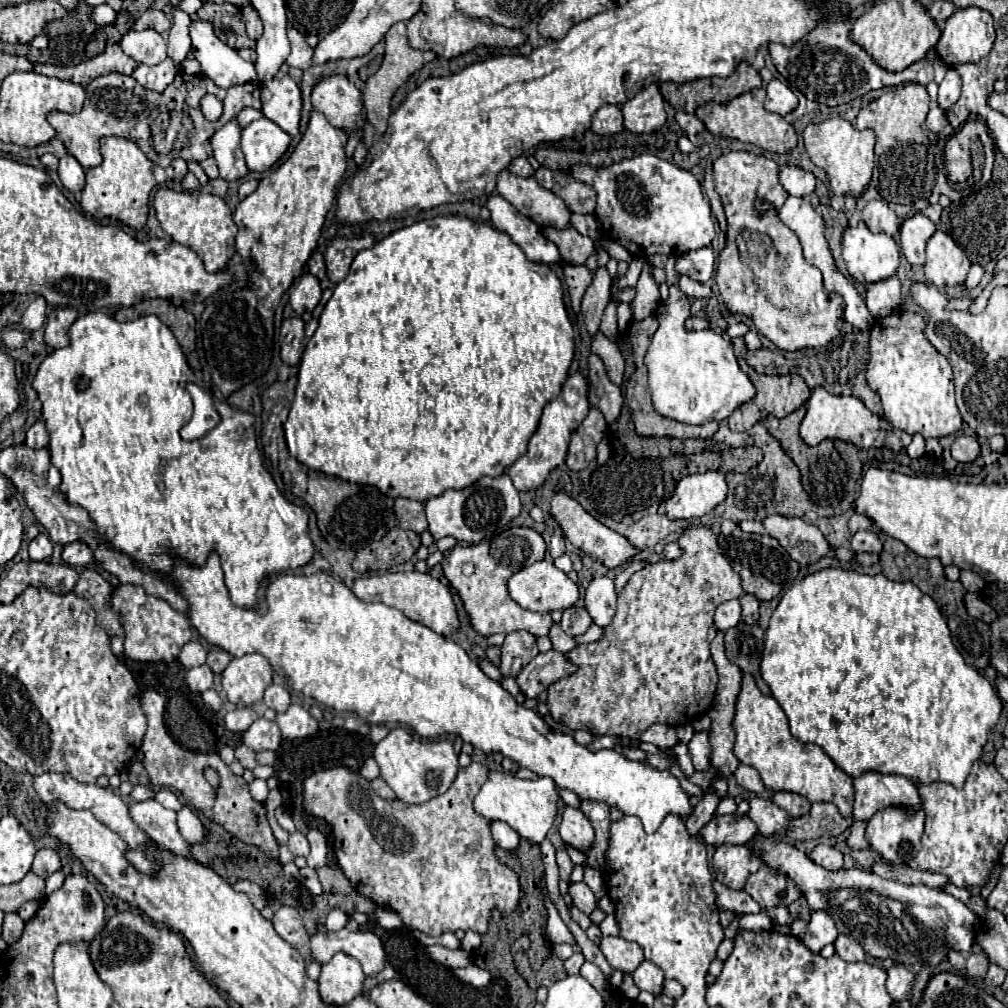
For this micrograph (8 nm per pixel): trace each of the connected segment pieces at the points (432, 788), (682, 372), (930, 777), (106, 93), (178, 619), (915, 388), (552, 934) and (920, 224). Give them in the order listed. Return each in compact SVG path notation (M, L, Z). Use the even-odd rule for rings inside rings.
M407 728L391 730L373 752L379 764L381 778L393 788L395 796L407 804L423 804L439 794L443 794L455 780L459 764L453 744L449 740L421 740Z
M677 284L669 286L669 298L659 304L655 318L659 320L659 328L651 338L645 364L649 368L653 406L661 416L685 424L721 422L737 406L755 396L755 386L739 368L731 342L717 332L693 332L685 328L685 320L689 318L689 298Z
M823 568L813 574L807 574L801 582L793 584L773 610L765 632L765 648L761 656L761 676L769 684L773 698L779 702L783 712L787 714L791 734L799 742L813 742L821 746L829 758L851 778L863 772L881 772L881 774L899 774L909 778L911 782L931 784L931 782L949 782L955 788L961 788L965 778L971 772L971 764L981 756L981 750L987 742L987 736L995 722L1001 716L1001 700L993 686L971 666L965 664L963 656L951 642L951 632L947 622L943 620L937 604L931 596L923 594L911 582L893 582L883 574L867 576L855 570L841 570L841 568Z
M111 72L107 76L99 76L93 82L87 84L87 98L83 104L83 110L77 114L67 112L49 112L47 122L55 128L57 138L65 144L67 152L77 158L77 162L85 168L99 166L101 154L99 154L99 138L103 136L119 136L137 142L143 152L159 166L167 166L171 158L167 154L157 154L153 150L151 140L151 126L159 112L169 112L175 106L177 110L177 78L165 92L155 92L139 86L131 76L123 76L117 72Z
M119 584L111 594L111 608L119 614L125 630L125 656L141 662L173 662L179 658L181 648L191 642L191 624L187 616L171 608L165 600L149 596L143 586Z
M895 312L891 316L879 318L871 328L869 340L869 366L867 366L867 384L881 396L883 416L895 428L907 434L921 434L923 438L941 438L947 434L955 434L961 428L961 414L955 406L955 392L953 392L953 372L949 360L935 352L931 342L923 334L925 320L917 312Z
M543 888L543 896L545 896L545 906L547 906L547 910L549 910L549 922L547 922L547 936L549 936L549 940L551 940L551 944L561 944L561 942L569 942L569 944L573 944L575 940L573 940L573 934L569 932L569 928L565 926L565 922L561 920L561 916L559 916L559 912L555 910L555 906L551 904L551 900L549 900L549 896L547 896L547 888Z
M919 212L901 224L901 250L913 266L925 264L925 246L933 234L935 224Z

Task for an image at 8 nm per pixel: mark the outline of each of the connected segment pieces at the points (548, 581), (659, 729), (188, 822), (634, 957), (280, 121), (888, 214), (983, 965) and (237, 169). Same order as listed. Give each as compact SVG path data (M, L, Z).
M541 560L541 562L535 562L531 566L525 566L521 568L519 572L515 572L509 582L507 582L507 588L509 588L509 596L521 606L521 608L527 608L527 610L535 610L535 612L553 612L553 610L565 610L565 608L571 608L577 600L579 600L579 588L575 582L571 582L567 578L565 572L561 572L551 560Z
M654 724L640 736L639 740L665 748L672 748L678 742L675 728L667 724Z
M183 806L181 812L177 812L177 824L187 844L193 846L205 840L205 830L199 826L199 818L189 810L189 806Z
M603 936L599 948L611 968L617 968L627 974L631 974L643 962L643 950L639 948L639 944L627 942L621 936Z
M273 78L261 84L261 112L265 118L273 120L287 134L295 136L299 132L301 120L301 92L299 86L289 78Z
M871 200L861 212L853 212L853 224L859 220L863 220L873 232L887 232L893 236L905 218L897 216L885 202Z
M973 952L967 958L967 972L969 976L985 976L989 968L989 958L983 952Z
M237 120L227 122L211 138L213 156L219 166L219 176L227 182L241 180L249 172L245 166L245 158L243 158L239 140L241 140L241 128L239 128Z

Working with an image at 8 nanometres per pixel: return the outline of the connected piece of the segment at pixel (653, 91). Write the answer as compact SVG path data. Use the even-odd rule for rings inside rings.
M657 84L643 88L641 92L635 94L635 98L621 104L621 112L625 128L637 134L659 130L667 118L665 102L661 98Z

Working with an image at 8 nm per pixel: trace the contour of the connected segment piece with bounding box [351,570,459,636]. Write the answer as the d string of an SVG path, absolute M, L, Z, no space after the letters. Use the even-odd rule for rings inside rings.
M413 570L413 572L397 572L397 574L383 574L383 576L375 574L375 576L357 578L357 580L353 580L351 592L363 602L383 602L383 604L387 604L391 608L397 608L409 620L431 628L437 634L451 636L459 626L455 604L453 604L449 588L443 586L439 580L431 578L429 574L421 574L417 570Z

